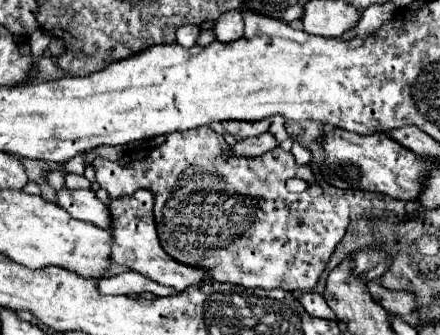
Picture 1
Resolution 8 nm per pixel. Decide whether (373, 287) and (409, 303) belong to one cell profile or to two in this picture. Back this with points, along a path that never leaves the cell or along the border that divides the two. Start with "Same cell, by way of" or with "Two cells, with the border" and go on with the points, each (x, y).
Same cell, by way of (390, 301)

